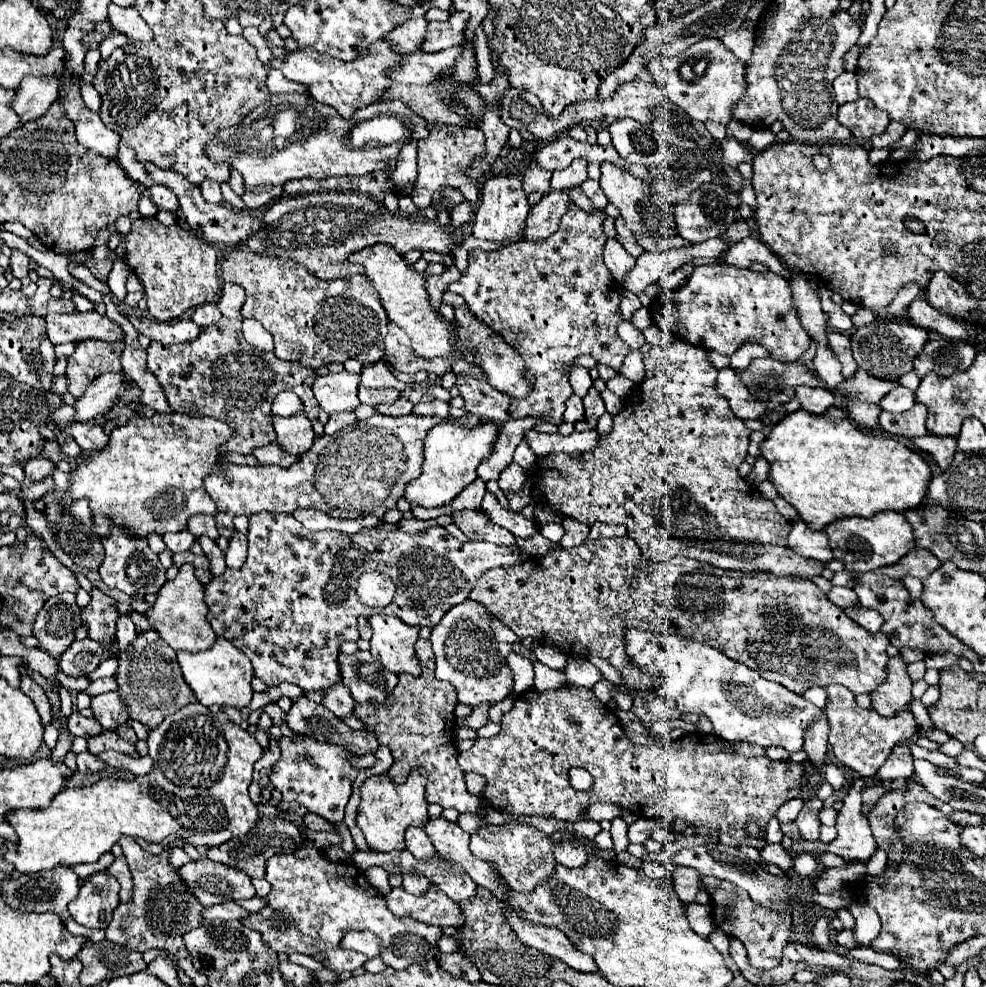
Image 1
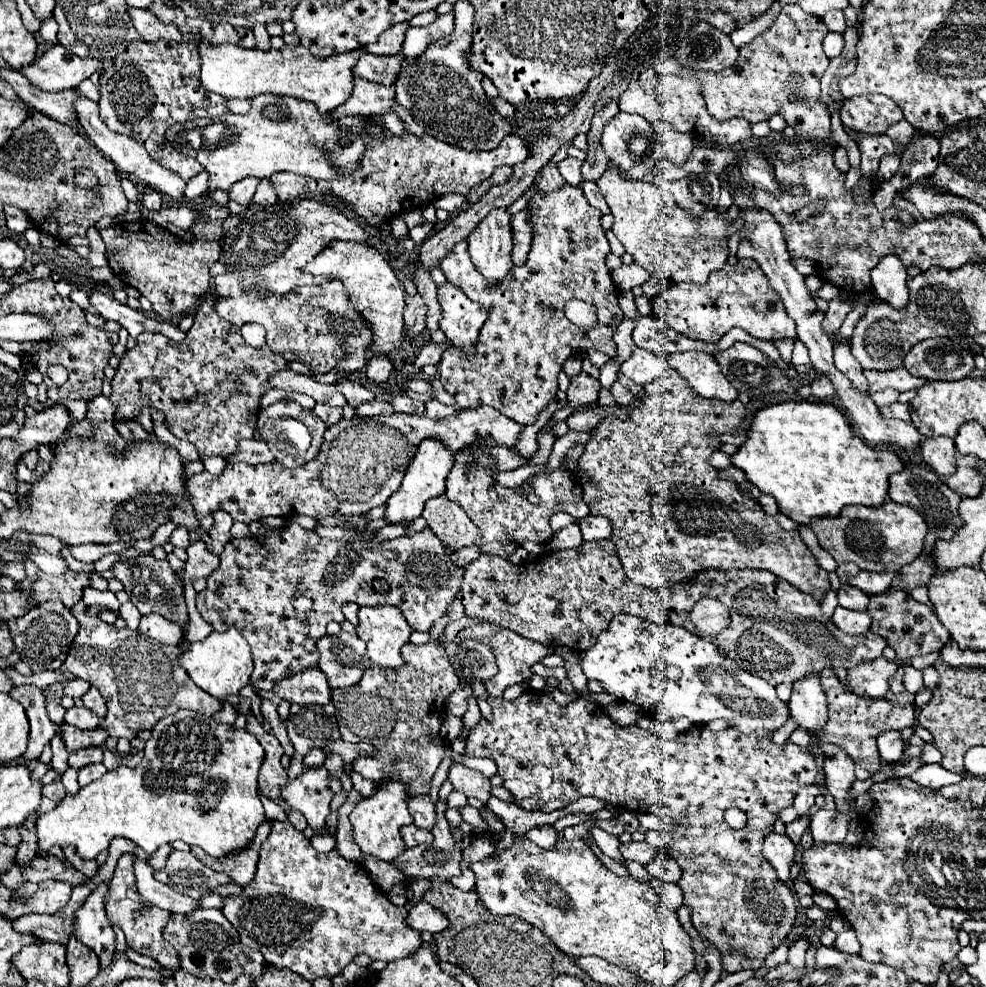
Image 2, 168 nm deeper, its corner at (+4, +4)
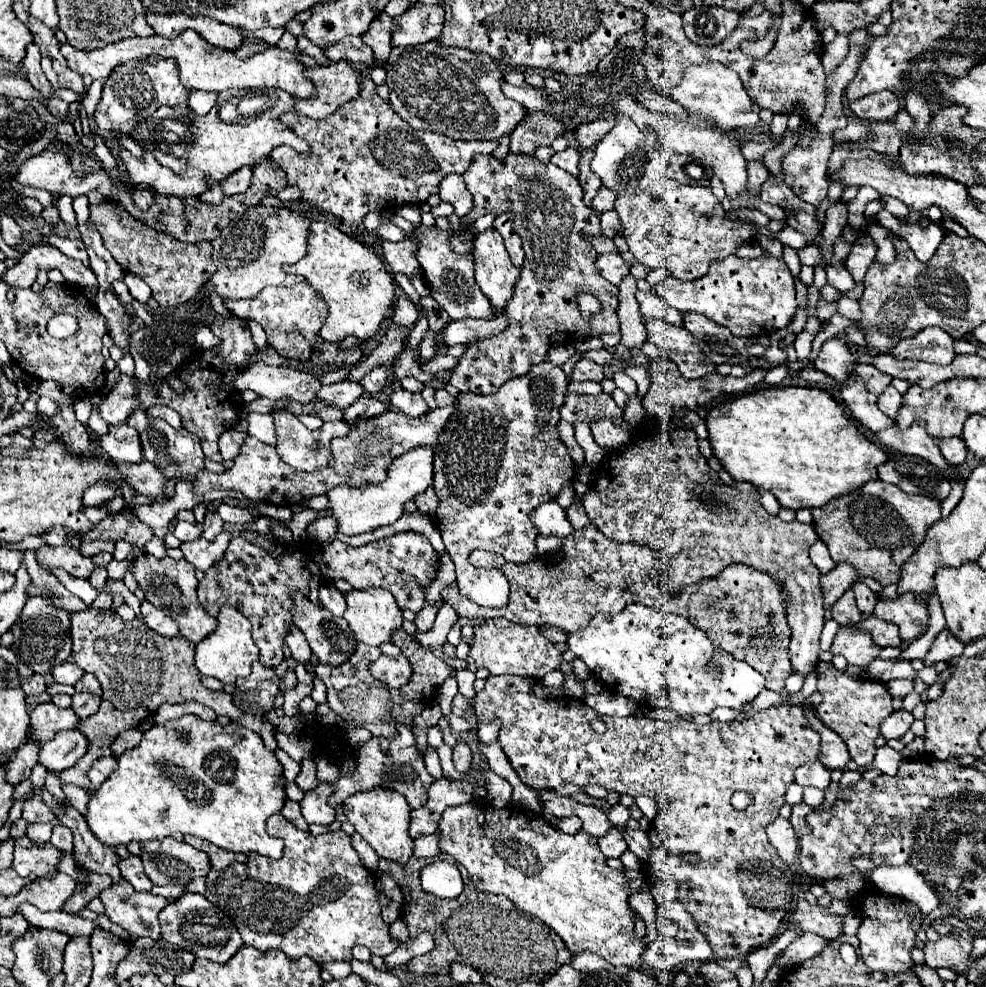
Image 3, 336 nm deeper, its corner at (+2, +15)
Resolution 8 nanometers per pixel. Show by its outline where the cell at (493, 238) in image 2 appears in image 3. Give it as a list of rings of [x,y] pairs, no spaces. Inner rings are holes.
[[[494,228],[476,236],[474,266],[476,284],[480,286],[482,294],[490,300],[496,316],[500,316],[514,294],[514,284],[520,278],[520,270],[512,268],[508,252],[500,236],[496,236]]]

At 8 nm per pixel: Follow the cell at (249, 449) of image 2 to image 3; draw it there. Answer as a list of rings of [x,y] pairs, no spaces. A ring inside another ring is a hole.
[[[236,430],[222,432],[222,436],[220,436],[220,440],[218,440],[222,458],[236,458],[242,440],[244,440],[244,434],[242,434],[242,432],[236,432]]]

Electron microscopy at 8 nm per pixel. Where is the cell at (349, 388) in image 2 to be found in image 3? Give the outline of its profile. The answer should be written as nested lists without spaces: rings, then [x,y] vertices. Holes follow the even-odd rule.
[[[342,380],[342,382],[330,384],[330,386],[322,386],[320,392],[316,394],[316,400],[314,400],[314,402],[322,402],[322,404],[326,404],[326,406],[334,406],[334,408],[346,410],[346,408],[348,408],[350,404],[354,404],[362,394],[364,394],[364,390],[360,388],[358,382]]]

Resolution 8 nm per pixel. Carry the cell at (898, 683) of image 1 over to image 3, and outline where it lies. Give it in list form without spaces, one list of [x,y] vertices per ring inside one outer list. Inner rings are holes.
[[[840,626],[830,652],[834,656],[844,656],[848,664],[856,664],[860,668],[868,666],[880,652],[880,648],[872,642],[872,636],[864,630],[856,630],[850,626]]]

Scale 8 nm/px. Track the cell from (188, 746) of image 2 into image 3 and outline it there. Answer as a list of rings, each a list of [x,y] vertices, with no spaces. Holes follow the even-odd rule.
[[[182,716],[166,724],[156,724],[144,732],[140,744],[118,758],[118,770],[90,794],[88,804],[88,828],[104,846],[128,844],[132,840],[162,840],[174,834],[192,834],[212,842],[218,848],[242,854],[262,854],[272,860],[282,858],[284,842],[266,832],[266,820],[272,814],[280,814],[286,802],[282,776],[282,764],[272,750],[264,746],[256,732],[232,722],[220,726],[218,722],[206,722],[196,716]]]

